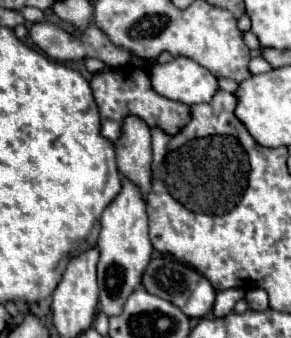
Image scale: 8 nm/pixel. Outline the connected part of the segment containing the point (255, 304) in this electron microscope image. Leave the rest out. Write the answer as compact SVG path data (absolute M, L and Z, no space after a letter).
M252 289L246 293L246 301L250 305L250 309L254 311L264 311L268 309L268 293L264 289Z

